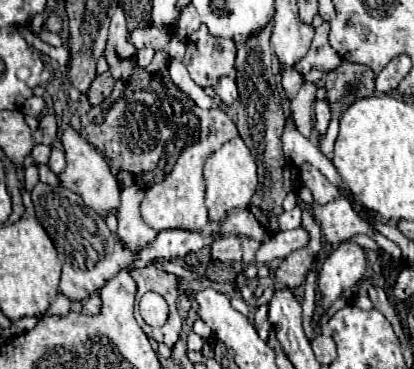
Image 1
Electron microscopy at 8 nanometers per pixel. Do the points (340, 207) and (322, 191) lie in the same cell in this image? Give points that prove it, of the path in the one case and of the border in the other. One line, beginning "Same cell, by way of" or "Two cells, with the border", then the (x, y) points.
Two cells, with the border (307, 188), (310, 190), (310, 193), (312, 194), (312, 201), (315, 201), (317, 204), (320, 205), (332, 202), (341, 194)

